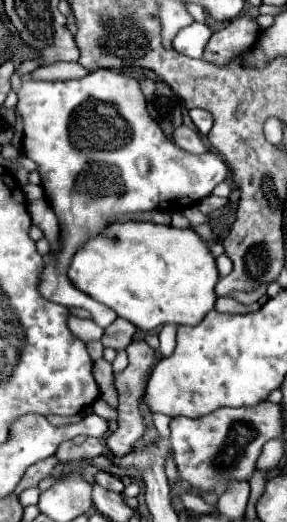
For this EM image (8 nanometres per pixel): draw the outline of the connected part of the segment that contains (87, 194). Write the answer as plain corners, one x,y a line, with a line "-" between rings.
97,69
95,73
75,81
37,81
27,79
27,75
23,75
17,95
19,95
17,111
23,117
23,131
25,131
23,147
27,151
27,157
39,165
43,187
47,191
55,215
59,217
63,237
63,251
57,255
57,263
49,259
43,267
41,293
45,295
45,299
53,303
87,309
93,315
93,321
105,329
117,319
117,313
107,305
101,305
99,301
91,299
77,287
73,287
73,283
67,279
67,267
77,245
83,239
97,235
111,221
111,215
139,213
151,209
173,213
191,207
199,199
211,195
211,191
219,183
227,181
231,177
231,171
227,163
213,151
193,155
171,143
161,131
161,127
149,117
147,103
145,97
141,95
139,83
111,69

